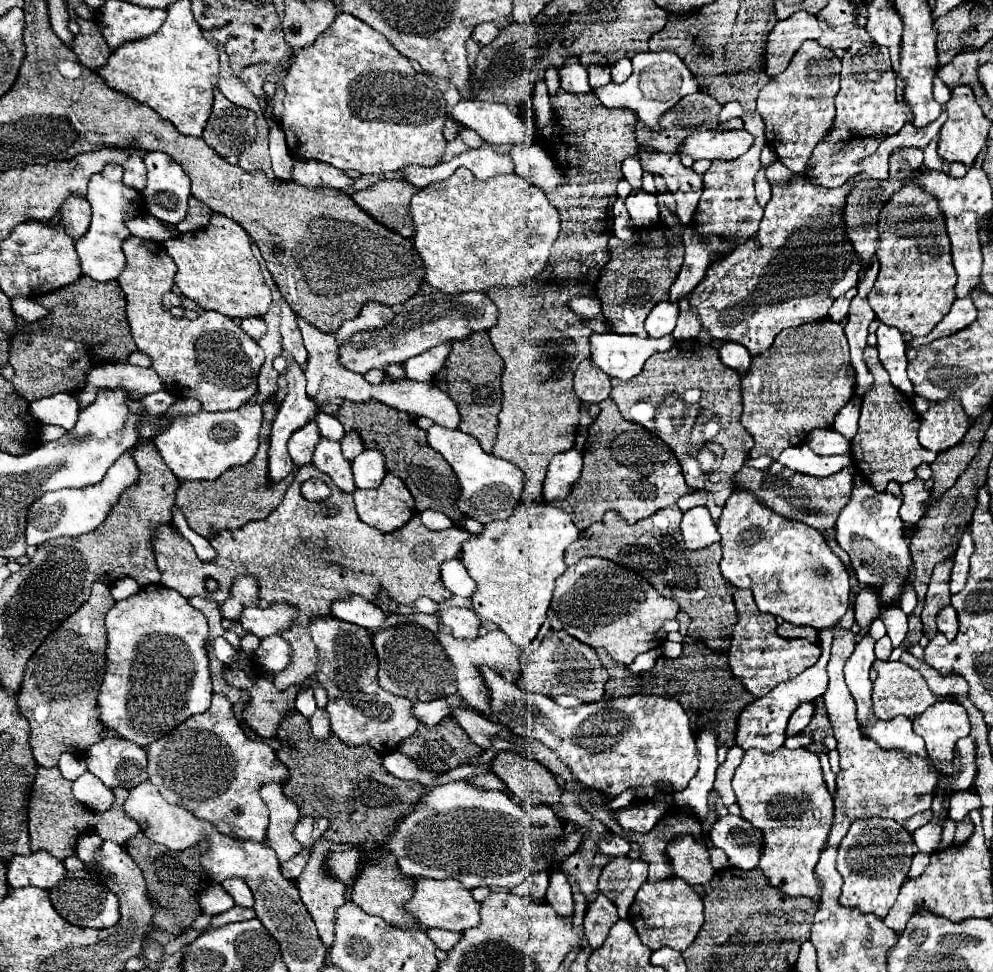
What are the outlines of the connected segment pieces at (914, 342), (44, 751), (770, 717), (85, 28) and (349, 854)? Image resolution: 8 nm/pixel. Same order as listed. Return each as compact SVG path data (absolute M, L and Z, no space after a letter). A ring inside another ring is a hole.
M963 297L963 299L957 299L951 307L951 311L943 317L943 321L929 333L929 335L923 335L923 337L913 337L911 341L907 341L907 347L921 347L921 345L927 345L943 335L949 335L949 333L957 333L959 329L965 329L973 319L975 319L975 305L971 301L971 297Z
M95 583L91 597L83 607L77 609L69 619L65 619L33 653L33 657L27 661L23 685L19 689L19 709L23 717L31 725L31 747L33 757L37 765L41 767L55 767L59 763L59 757L63 753L75 753L79 759L85 759L85 753L89 745L95 745L101 741L107 731L103 723L99 721L99 703L97 695L103 683L105 675L105 651L107 651L107 631L105 631L105 615L115 605L115 599L107 585Z
M819 631L819 643L821 643L821 657L819 661L809 667L807 671L803 671L801 675L797 675L795 679L783 683L783 685L777 685L773 689L773 693L765 695L765 697L759 697L755 699L751 705L747 705L741 715L737 717L737 729L735 729L735 737L737 737L737 747L741 749L749 749L749 747L757 747L765 753L771 753L775 749L779 749L785 741L785 727L787 727L787 721L791 717L791 713L803 703L803 701L815 701L817 697L821 697L827 689L827 661L829 661L829 649L831 649L831 633L827 631ZM759 723L759 729L749 729L747 731L747 725L755 725Z
M67 7L67 11L70 18L75 19L79 23L79 27L81 27L81 33L75 37L73 51L75 51L75 55L79 57L79 61L85 67L97 71L99 67L105 65L111 51L107 49L107 43L105 43L105 39L103 39L103 35L101 35L95 21L87 21L83 17L77 17L73 7Z
M343 845L337 851L333 851L331 857L327 859L329 871L331 871L331 875L339 877L343 883L351 885L353 877L357 875L357 869L359 869L359 859L361 859L361 853L355 847Z

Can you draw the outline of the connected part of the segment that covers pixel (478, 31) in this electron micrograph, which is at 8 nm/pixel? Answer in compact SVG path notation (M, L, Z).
M481 23L481 25L475 27L471 39L473 39L477 45L483 47L483 45L491 43L491 41L499 35L499 31L501 31L501 29L499 29L495 23Z

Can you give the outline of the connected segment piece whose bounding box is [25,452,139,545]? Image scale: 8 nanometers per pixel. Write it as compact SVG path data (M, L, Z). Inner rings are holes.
M125 452L108 469L97 487L63 488L55 493L45 493L27 511L27 529L25 529L27 545L39 545L49 539L63 537L63 535L77 537L83 533L91 533L93 529L97 529L105 521L111 505L117 503L121 491L125 487L129 487L131 483L135 483L137 477L139 477L139 469L137 469L135 461L131 459L131 455Z

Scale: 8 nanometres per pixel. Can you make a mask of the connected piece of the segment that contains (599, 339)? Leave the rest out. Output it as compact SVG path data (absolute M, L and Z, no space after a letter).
M591 333L591 359L603 369L609 377L631 379L641 373L643 363L673 345L673 337L663 339L639 337L639 335L619 335L619 333Z

